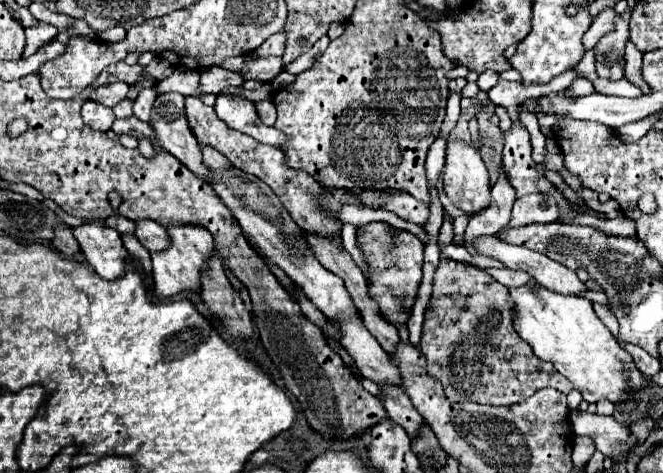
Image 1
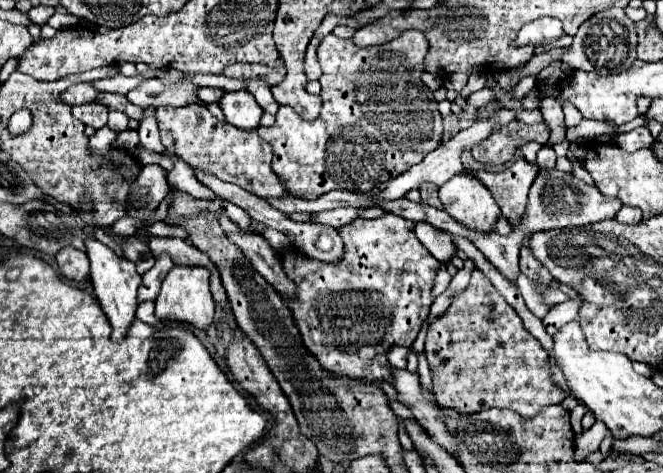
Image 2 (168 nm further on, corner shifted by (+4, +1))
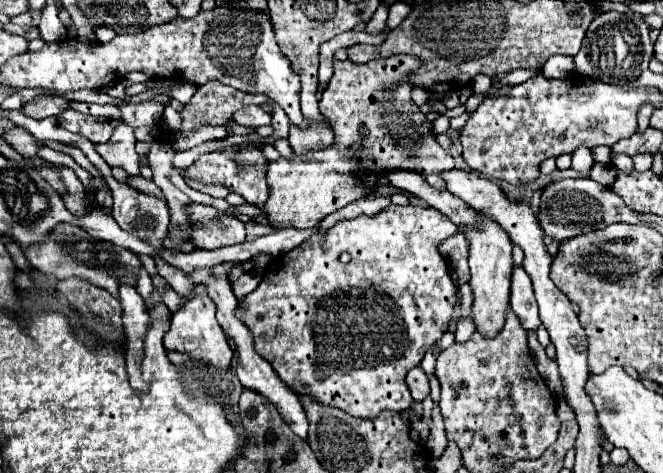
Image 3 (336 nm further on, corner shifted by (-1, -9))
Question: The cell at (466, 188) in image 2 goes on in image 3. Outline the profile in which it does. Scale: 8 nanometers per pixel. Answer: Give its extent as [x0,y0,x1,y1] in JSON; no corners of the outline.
[458,211,512,335]

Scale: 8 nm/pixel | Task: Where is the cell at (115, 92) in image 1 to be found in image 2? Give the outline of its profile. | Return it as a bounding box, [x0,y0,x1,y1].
[59,83,97,105]

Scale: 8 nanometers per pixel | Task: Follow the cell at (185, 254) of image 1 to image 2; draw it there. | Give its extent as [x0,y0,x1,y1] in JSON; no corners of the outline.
[155,267,215,329]

